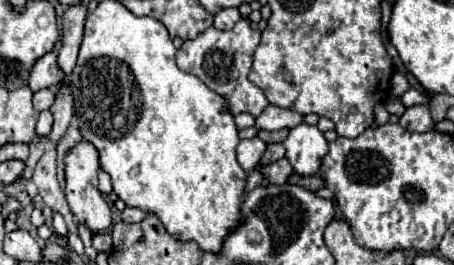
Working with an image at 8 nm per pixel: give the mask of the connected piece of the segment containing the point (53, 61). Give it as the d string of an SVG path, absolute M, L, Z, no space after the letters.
M51 51L51 53L43 55L33 65L33 71L31 71L31 77L29 77L29 87L33 91L45 89L45 87L55 87L55 85L59 85L63 81L63 75L65 73L57 65L57 53Z

